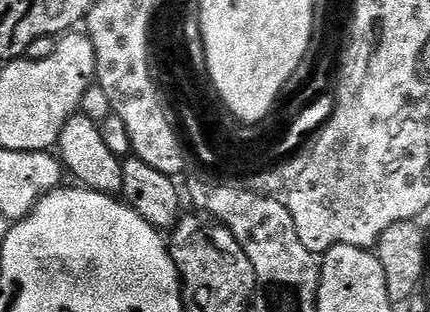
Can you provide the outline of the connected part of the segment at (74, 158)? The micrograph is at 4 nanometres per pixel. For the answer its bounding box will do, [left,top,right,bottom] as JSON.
[57,113,131,197]

